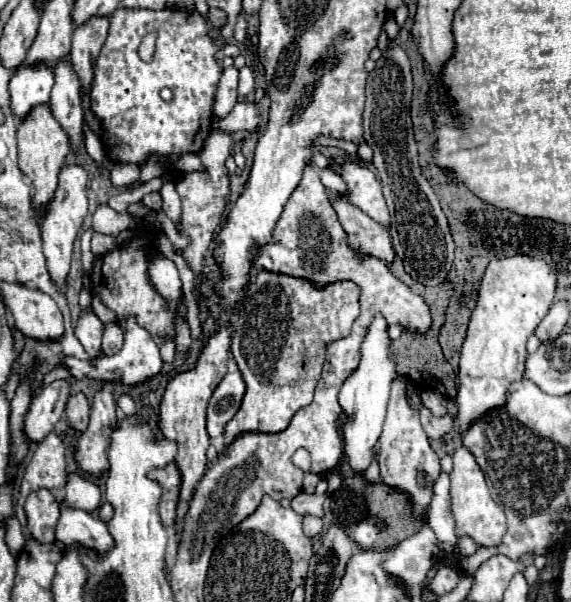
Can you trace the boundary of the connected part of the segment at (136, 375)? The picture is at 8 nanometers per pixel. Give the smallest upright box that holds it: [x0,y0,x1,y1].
[60,319,162,385]

